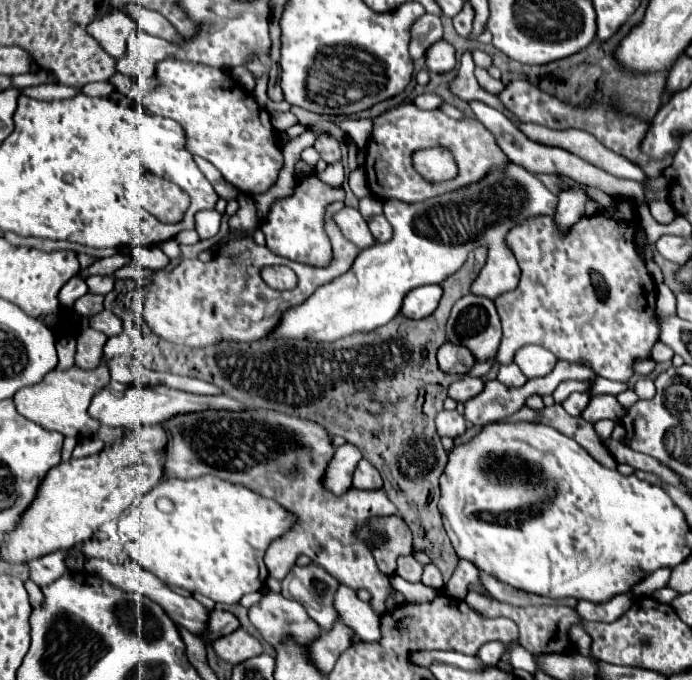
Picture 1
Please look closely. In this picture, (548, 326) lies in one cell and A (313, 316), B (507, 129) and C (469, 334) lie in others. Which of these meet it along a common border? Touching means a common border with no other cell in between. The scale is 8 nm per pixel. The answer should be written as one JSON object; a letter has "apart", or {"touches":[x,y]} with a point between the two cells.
{"A":{"touches":[515,255]},"B":{"touches":[626,197]},"C":{"touches":[501,326]}}

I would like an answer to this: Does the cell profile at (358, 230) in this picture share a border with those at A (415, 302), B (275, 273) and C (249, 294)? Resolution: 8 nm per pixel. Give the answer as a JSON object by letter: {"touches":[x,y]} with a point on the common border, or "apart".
{"A":"apart","B":"apart","C":{"touches":[342,232]}}

